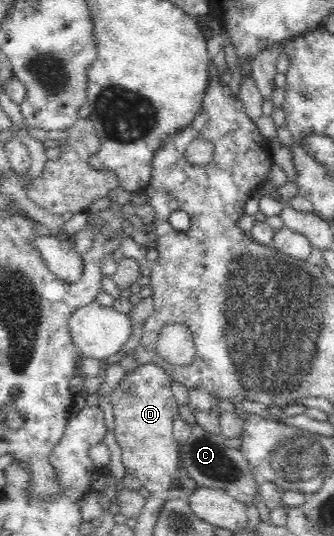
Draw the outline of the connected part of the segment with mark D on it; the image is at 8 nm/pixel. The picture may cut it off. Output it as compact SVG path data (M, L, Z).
M153 362L140 364L126 372L116 390L109 396L113 407L114 433L121 451L125 472L136 476L152 495L173 488L172 481L180 468L179 442L173 435L174 420L179 418L178 403L172 393L168 374Z

